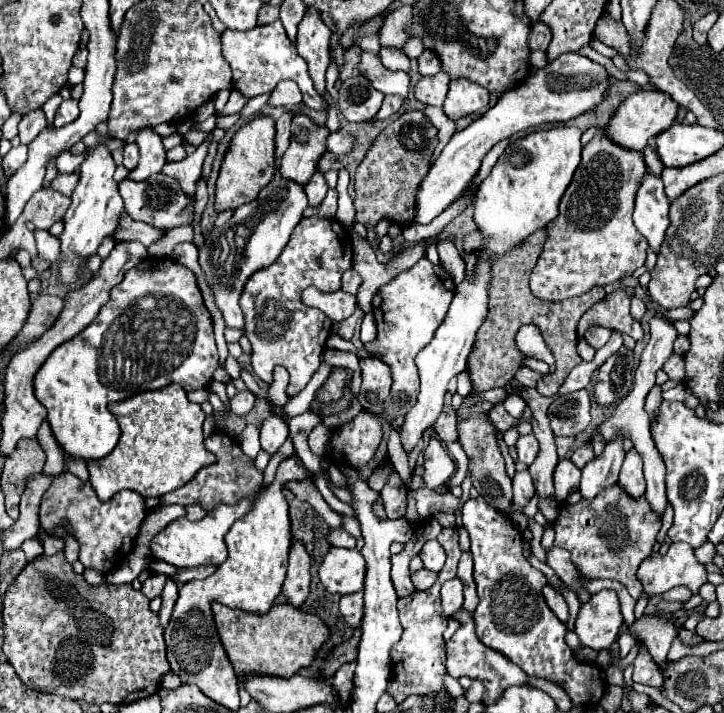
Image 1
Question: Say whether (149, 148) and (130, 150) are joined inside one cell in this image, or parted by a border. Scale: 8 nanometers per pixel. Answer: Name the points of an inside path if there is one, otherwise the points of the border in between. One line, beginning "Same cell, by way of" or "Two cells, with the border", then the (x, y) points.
Two cells, with the border (130, 170), (134, 170), (138, 166), (140, 160), (140, 148), (138, 147), (138, 144), (136, 142)

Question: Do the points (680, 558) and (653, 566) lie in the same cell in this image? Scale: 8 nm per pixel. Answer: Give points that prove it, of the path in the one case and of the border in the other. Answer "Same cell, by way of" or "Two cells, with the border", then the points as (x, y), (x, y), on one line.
Same cell, by way of (667, 568)

